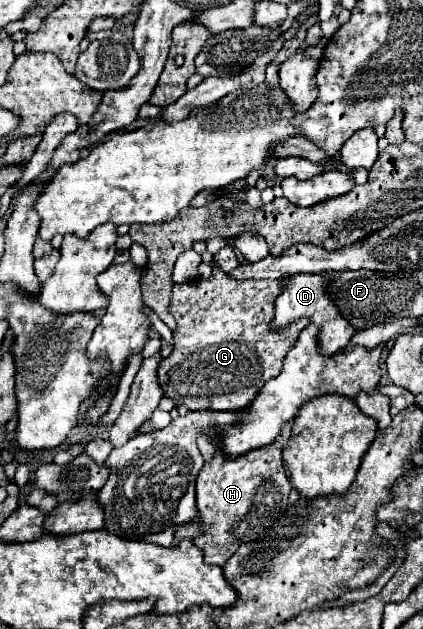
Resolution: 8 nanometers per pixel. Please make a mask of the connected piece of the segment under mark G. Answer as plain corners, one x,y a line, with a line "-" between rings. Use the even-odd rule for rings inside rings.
213,269
211,277
209,279
193,279
189,283
183,283
183,285
175,285
173,287
173,301
171,301
171,315
175,317
177,321
177,329
173,331
173,341
175,341
175,347
171,351
171,355
167,359
161,361
161,367
159,367
159,383
161,383
161,389
167,397
171,397
175,401
175,405
185,405
189,411
197,411
197,409
215,409
215,411
237,411
237,409
245,409
253,403
253,399
259,395
259,391
263,389
263,385
273,379
275,375
281,373
281,367
283,367
283,359
287,355
287,351
293,347
293,343
297,341
299,333
309,325
309,319
307,317
301,317
293,323
289,323
287,327
281,327
281,329
273,329
271,323
273,323
273,317
275,317
275,297
281,293
281,283
279,279
265,279
265,281
235,281
229,273
223,273
221,269

